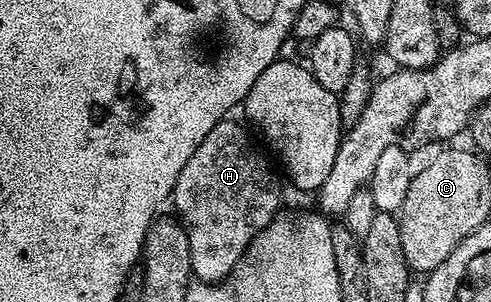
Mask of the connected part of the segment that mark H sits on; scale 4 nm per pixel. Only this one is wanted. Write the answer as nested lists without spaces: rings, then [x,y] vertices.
[[[225,117],[202,137],[202,145],[194,149],[194,157],[178,173],[170,203],[176,206],[175,214],[184,224],[190,241],[193,276],[202,283],[219,283],[231,275],[256,234],[277,218],[280,183],[251,137],[232,117]]]

